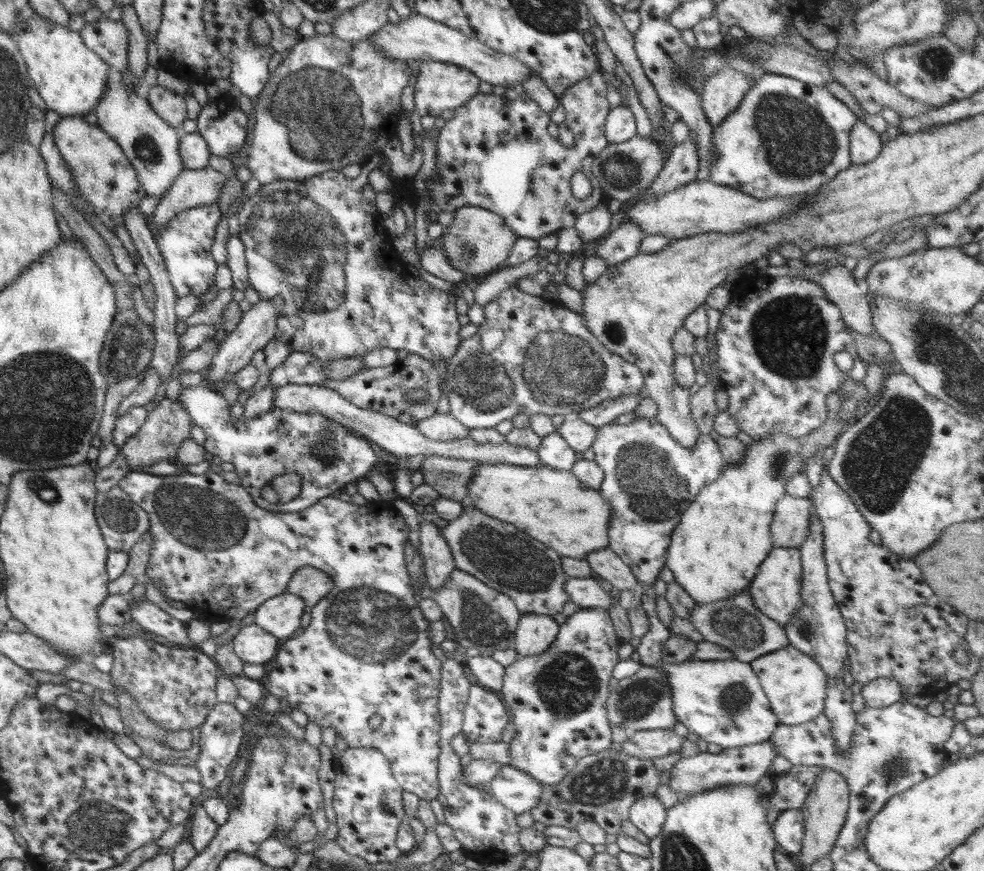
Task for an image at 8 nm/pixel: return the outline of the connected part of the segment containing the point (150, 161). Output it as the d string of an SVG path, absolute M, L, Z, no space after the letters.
M107 80L104 96L97 102L95 112L99 127L118 143L126 159L130 160L144 193L162 199L176 177L185 170L178 154L180 130L160 118L146 99L138 97L134 88L120 80Z

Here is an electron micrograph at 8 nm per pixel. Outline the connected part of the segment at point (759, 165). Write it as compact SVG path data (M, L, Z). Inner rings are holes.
M760 74L738 108L714 127L716 158L712 159L709 181L763 200L814 193L853 164L849 136L857 119L858 116L825 86L807 85L797 78L780 74Z

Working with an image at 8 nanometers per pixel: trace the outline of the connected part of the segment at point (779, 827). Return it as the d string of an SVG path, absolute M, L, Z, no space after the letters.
M800 809L783 810L771 828L779 850L799 854L805 833L805 822Z

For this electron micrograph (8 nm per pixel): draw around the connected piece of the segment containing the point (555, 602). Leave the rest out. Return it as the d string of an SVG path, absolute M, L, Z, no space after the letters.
M468 504L464 505L458 518L441 528L441 535L453 554L455 568L509 596L522 615L544 614L552 617L561 612L569 601L569 594L565 591L567 576L562 570L558 553L538 540L532 540L508 522L498 522Z

